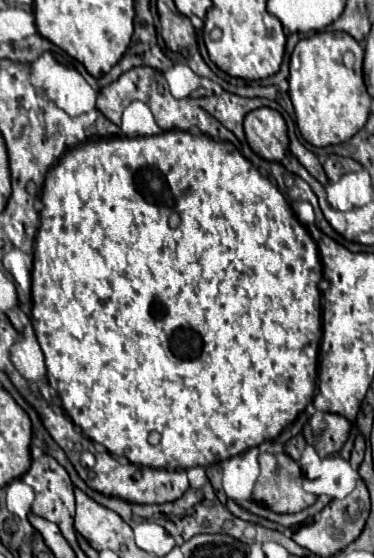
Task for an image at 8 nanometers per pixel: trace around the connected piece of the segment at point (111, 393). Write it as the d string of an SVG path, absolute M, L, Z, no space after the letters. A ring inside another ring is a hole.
M170 130L170 132L162 132L160 136L150 136L150 138L106 138L106 140L92 140L92 142L84 142L72 150L68 150L68 154L64 154L64 158L60 158L60 162L56 166L52 166L52 170L48 172L48 178L44 182L42 194L42 210L40 210L40 230L36 234L36 246L34 246L34 268L31 270L31 296L32 309L31 321L34 322L34 332L36 338L40 342L40 348L46 356L46 378L50 382L50 386L56 390L62 408L68 412L68 416L72 418L72 422L76 426L80 426L80 430L94 442L102 444L108 452L112 454L120 454L124 458L128 458L132 464L144 464L150 468L192 468L192 466L208 466L212 462L222 462L228 460L232 456L238 456L240 452L248 450L248 448L256 448L260 444L264 444L266 440L274 440L278 438L278 434L296 420L296 416L312 402L314 398L314 390L316 390L316 378L318 378L318 370L316 370L316 356L318 356L318 348L320 348L320 338L322 338L322 314L320 314L320 280L322 280L322 262L318 256L316 246L300 246L300 242L296 240L294 228L292 228L292 208L286 202L286 198L280 194L280 190L266 178L262 176L240 152L230 152L222 142L210 140L204 134L190 134L184 130ZM178 214L180 224L176 228L170 226L170 216ZM156 430L160 432L162 440L160 444L152 446L148 444L148 434Z

